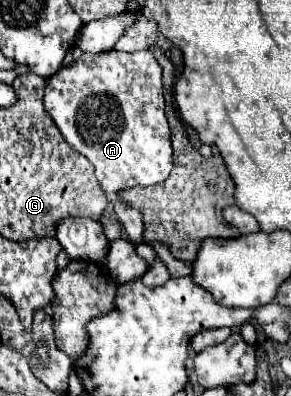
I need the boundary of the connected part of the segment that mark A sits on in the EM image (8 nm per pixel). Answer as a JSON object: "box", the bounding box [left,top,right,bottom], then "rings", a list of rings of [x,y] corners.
{"box":[44,50,174,194],"rings":[[[118,50],[82,54],[76,62],[48,78],[44,108],[62,132],[64,140],[92,162],[96,178],[106,190],[106,194],[116,194],[134,186],[150,186],[170,176],[174,160],[170,144],[170,126],[164,112],[162,68],[148,50],[132,54]]]}

